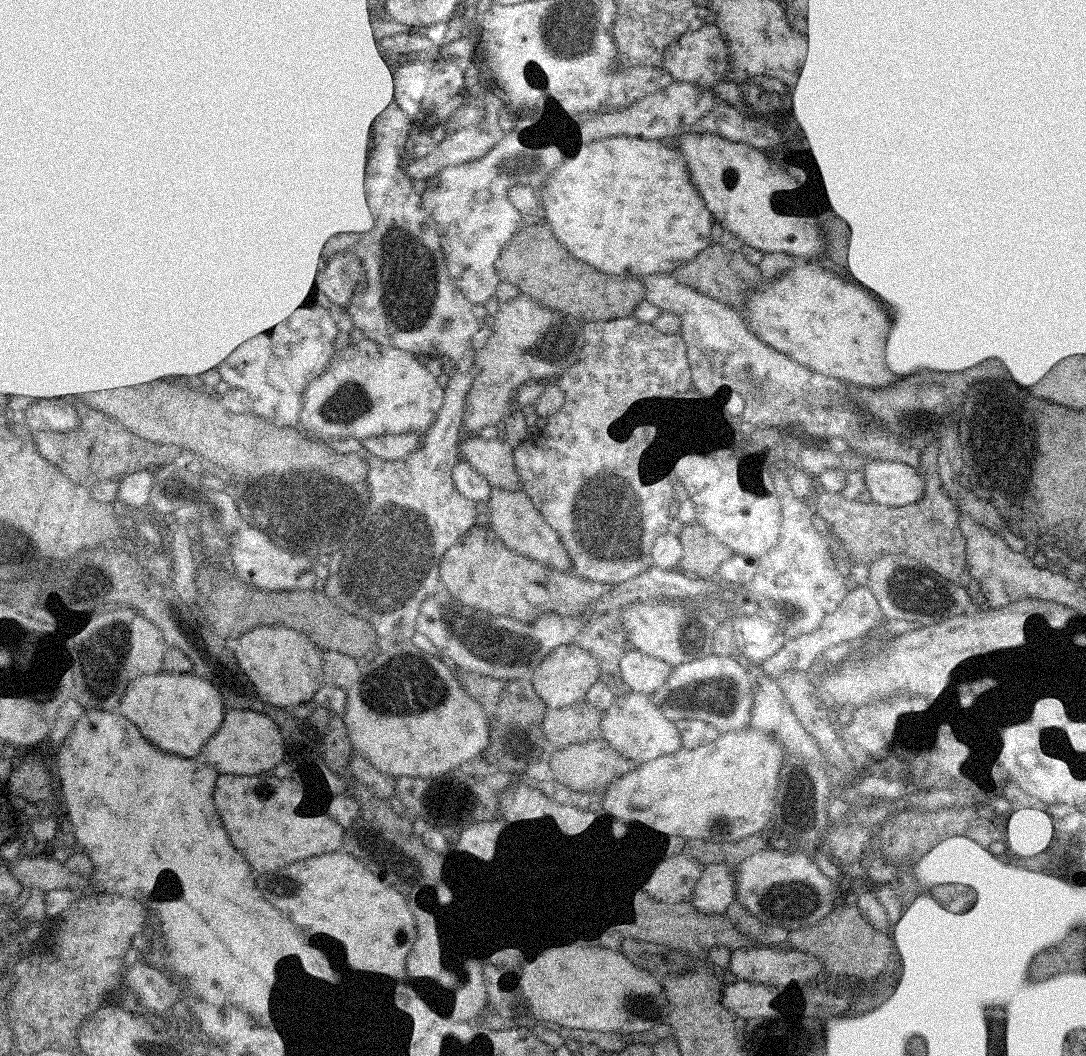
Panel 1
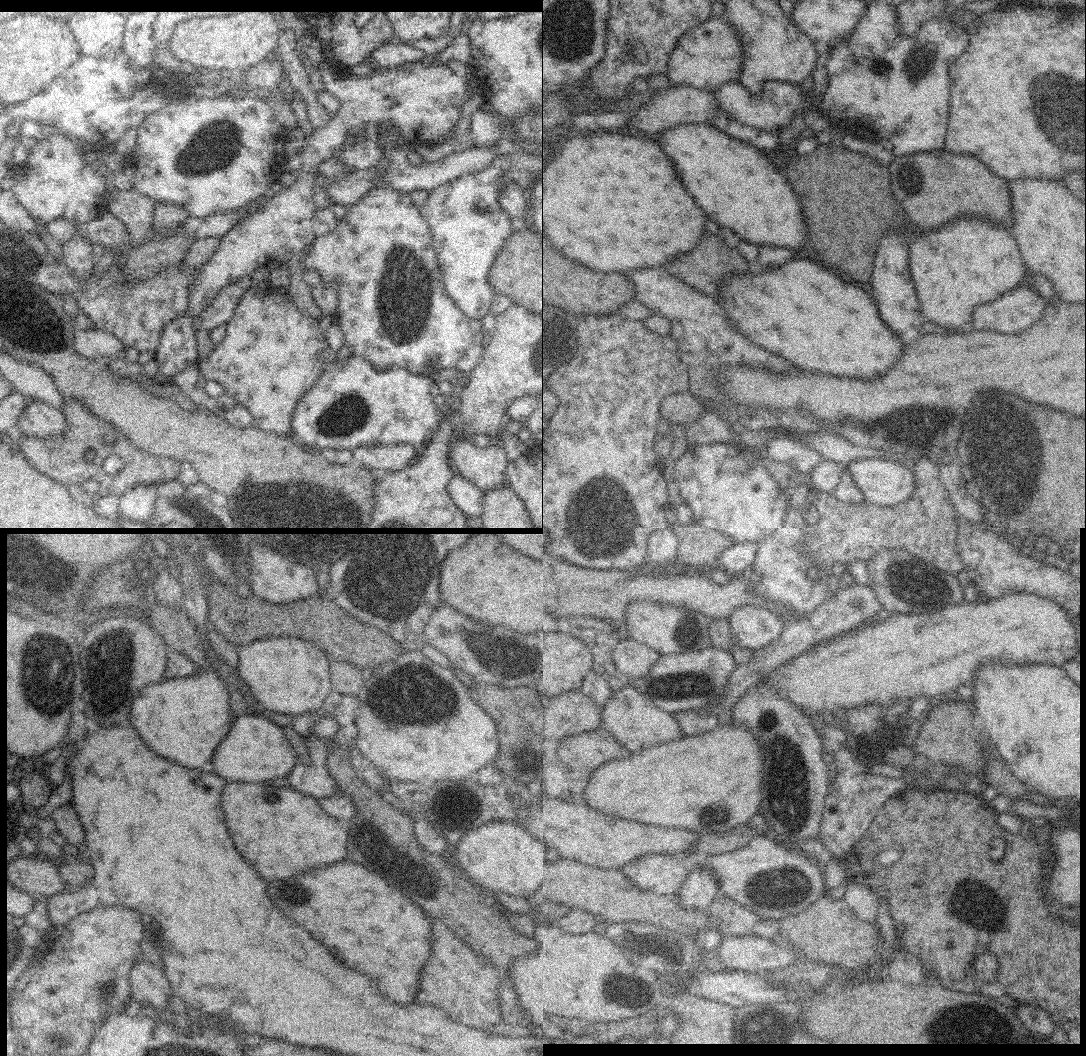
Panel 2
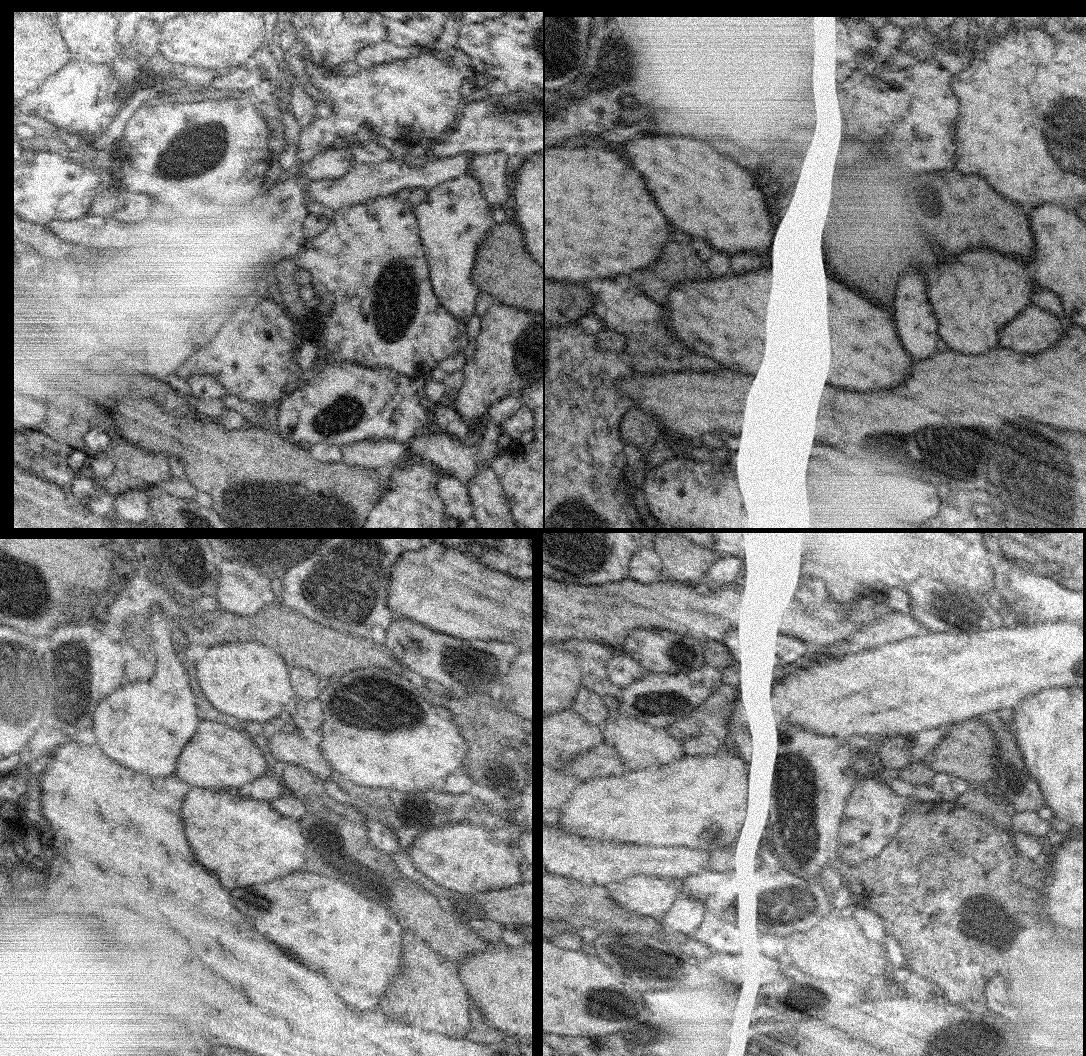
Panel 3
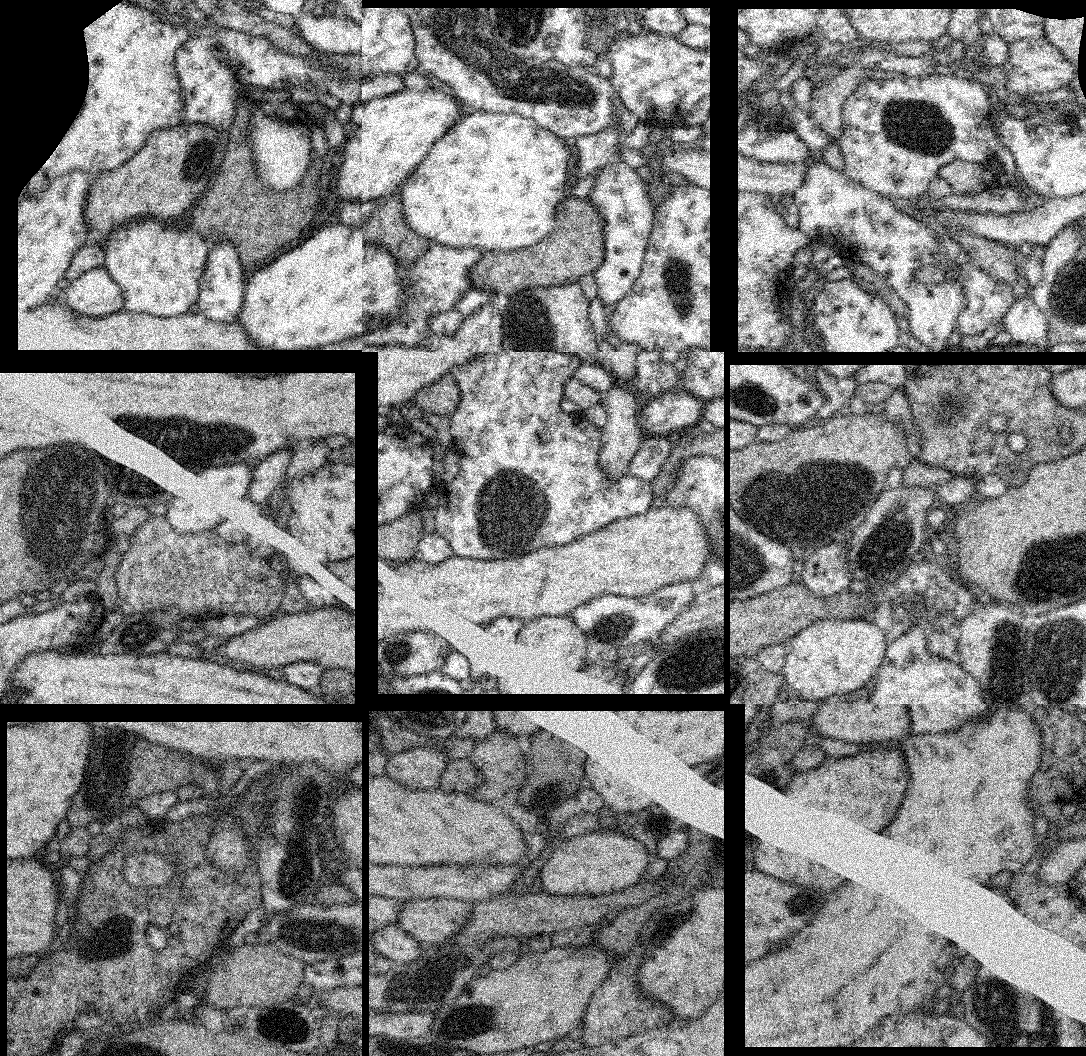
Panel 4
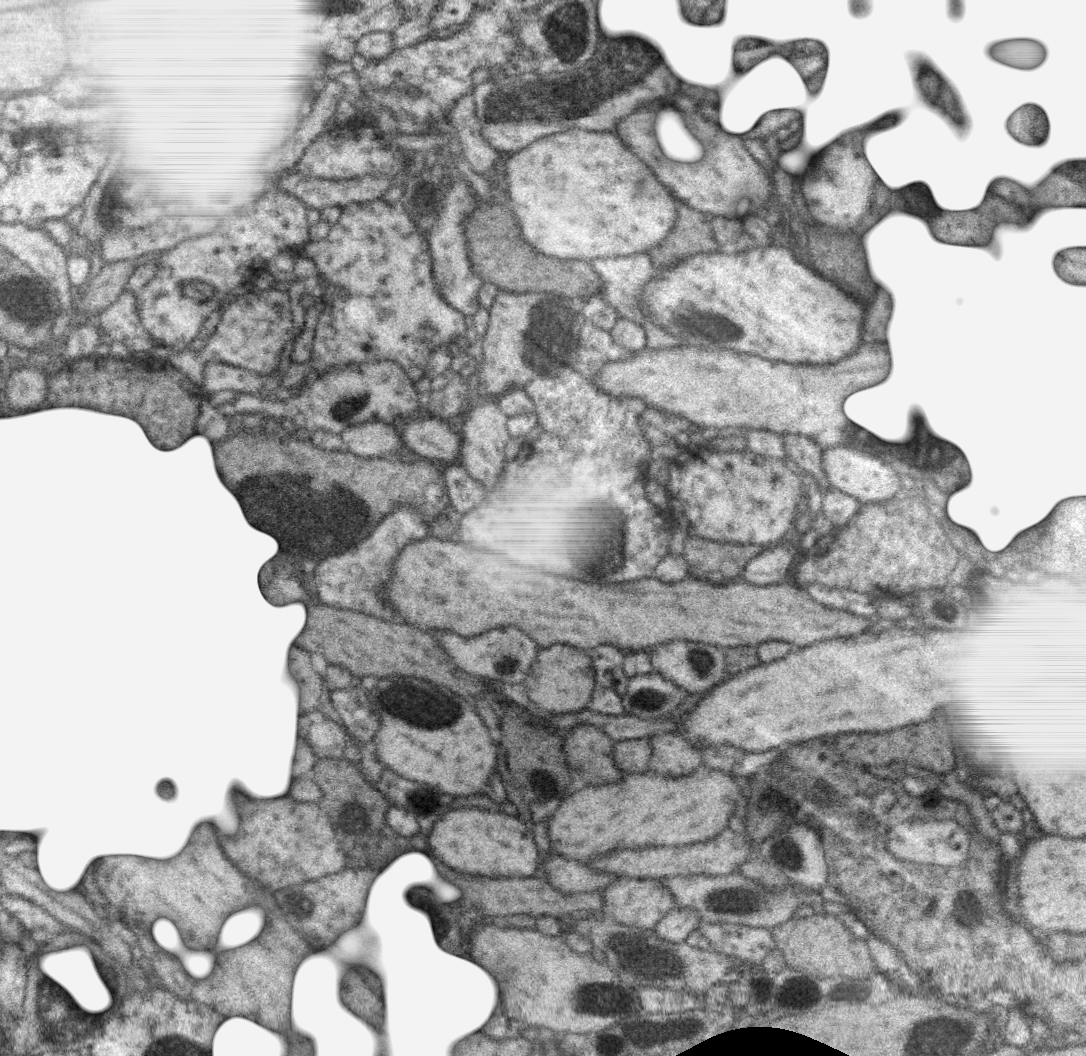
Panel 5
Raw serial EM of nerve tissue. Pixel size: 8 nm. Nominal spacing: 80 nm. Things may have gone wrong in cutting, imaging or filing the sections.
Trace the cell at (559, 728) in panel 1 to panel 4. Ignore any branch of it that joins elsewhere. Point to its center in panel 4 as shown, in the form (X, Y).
(500, 760)

